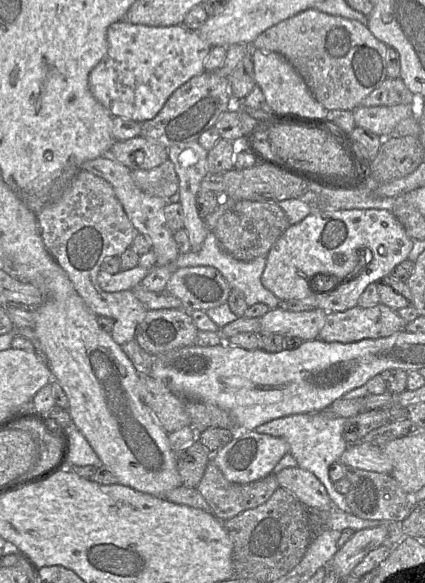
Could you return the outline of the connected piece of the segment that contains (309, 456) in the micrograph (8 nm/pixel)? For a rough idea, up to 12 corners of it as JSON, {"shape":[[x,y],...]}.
{"shape":[[296,414],[255,431],[284,439],[298,466],[350,513],[329,477],[347,448],[344,417]]}

